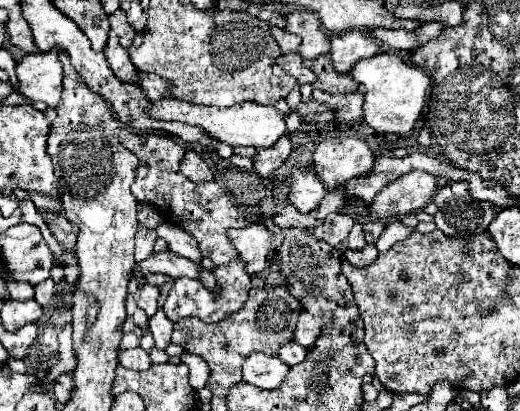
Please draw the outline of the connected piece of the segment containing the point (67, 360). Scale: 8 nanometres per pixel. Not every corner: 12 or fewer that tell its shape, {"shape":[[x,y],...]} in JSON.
{"shape":[[72,325],[58,335],[60,361],[50,369],[46,383],[72,371],[76,365],[72,351]]}

